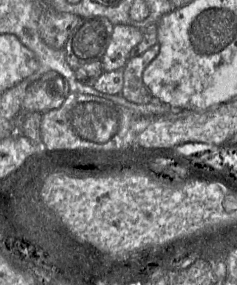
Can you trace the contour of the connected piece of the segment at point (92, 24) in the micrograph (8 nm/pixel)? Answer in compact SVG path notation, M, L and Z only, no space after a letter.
M103 16L85 17L67 39L64 52L69 66L73 70L101 61L110 43L114 25Z

